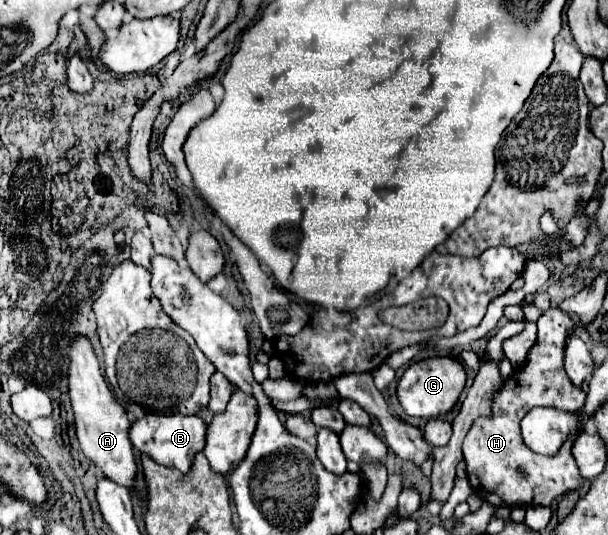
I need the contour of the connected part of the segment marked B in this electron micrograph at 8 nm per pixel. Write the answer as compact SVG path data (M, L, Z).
M148 413L144 417L138 417L132 421L128 429L132 445L140 451L150 455L156 463L166 467L176 467L178 471L186 473L192 465L192 459L198 451L204 447L204 435L206 435L206 423L200 417L184 417L184 415L156 415Z

